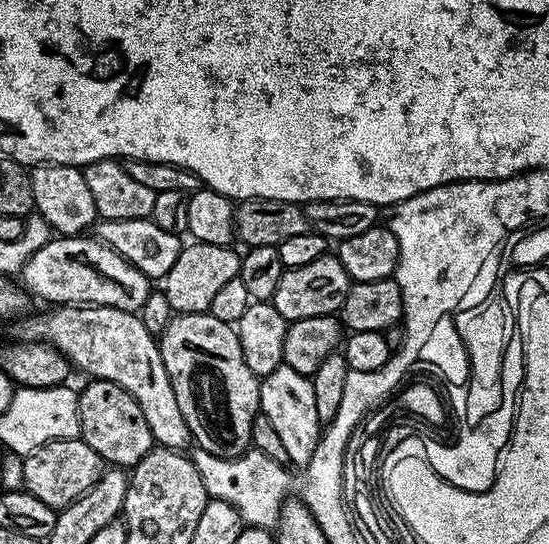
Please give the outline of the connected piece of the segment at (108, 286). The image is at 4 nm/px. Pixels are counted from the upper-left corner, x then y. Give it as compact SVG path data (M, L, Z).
M56 236L30 256L22 271L22 285L29 295L45 298L48 304L71 304L73 306L109 306L139 312L146 304L150 280L134 264L127 262L118 252L92 236Z

